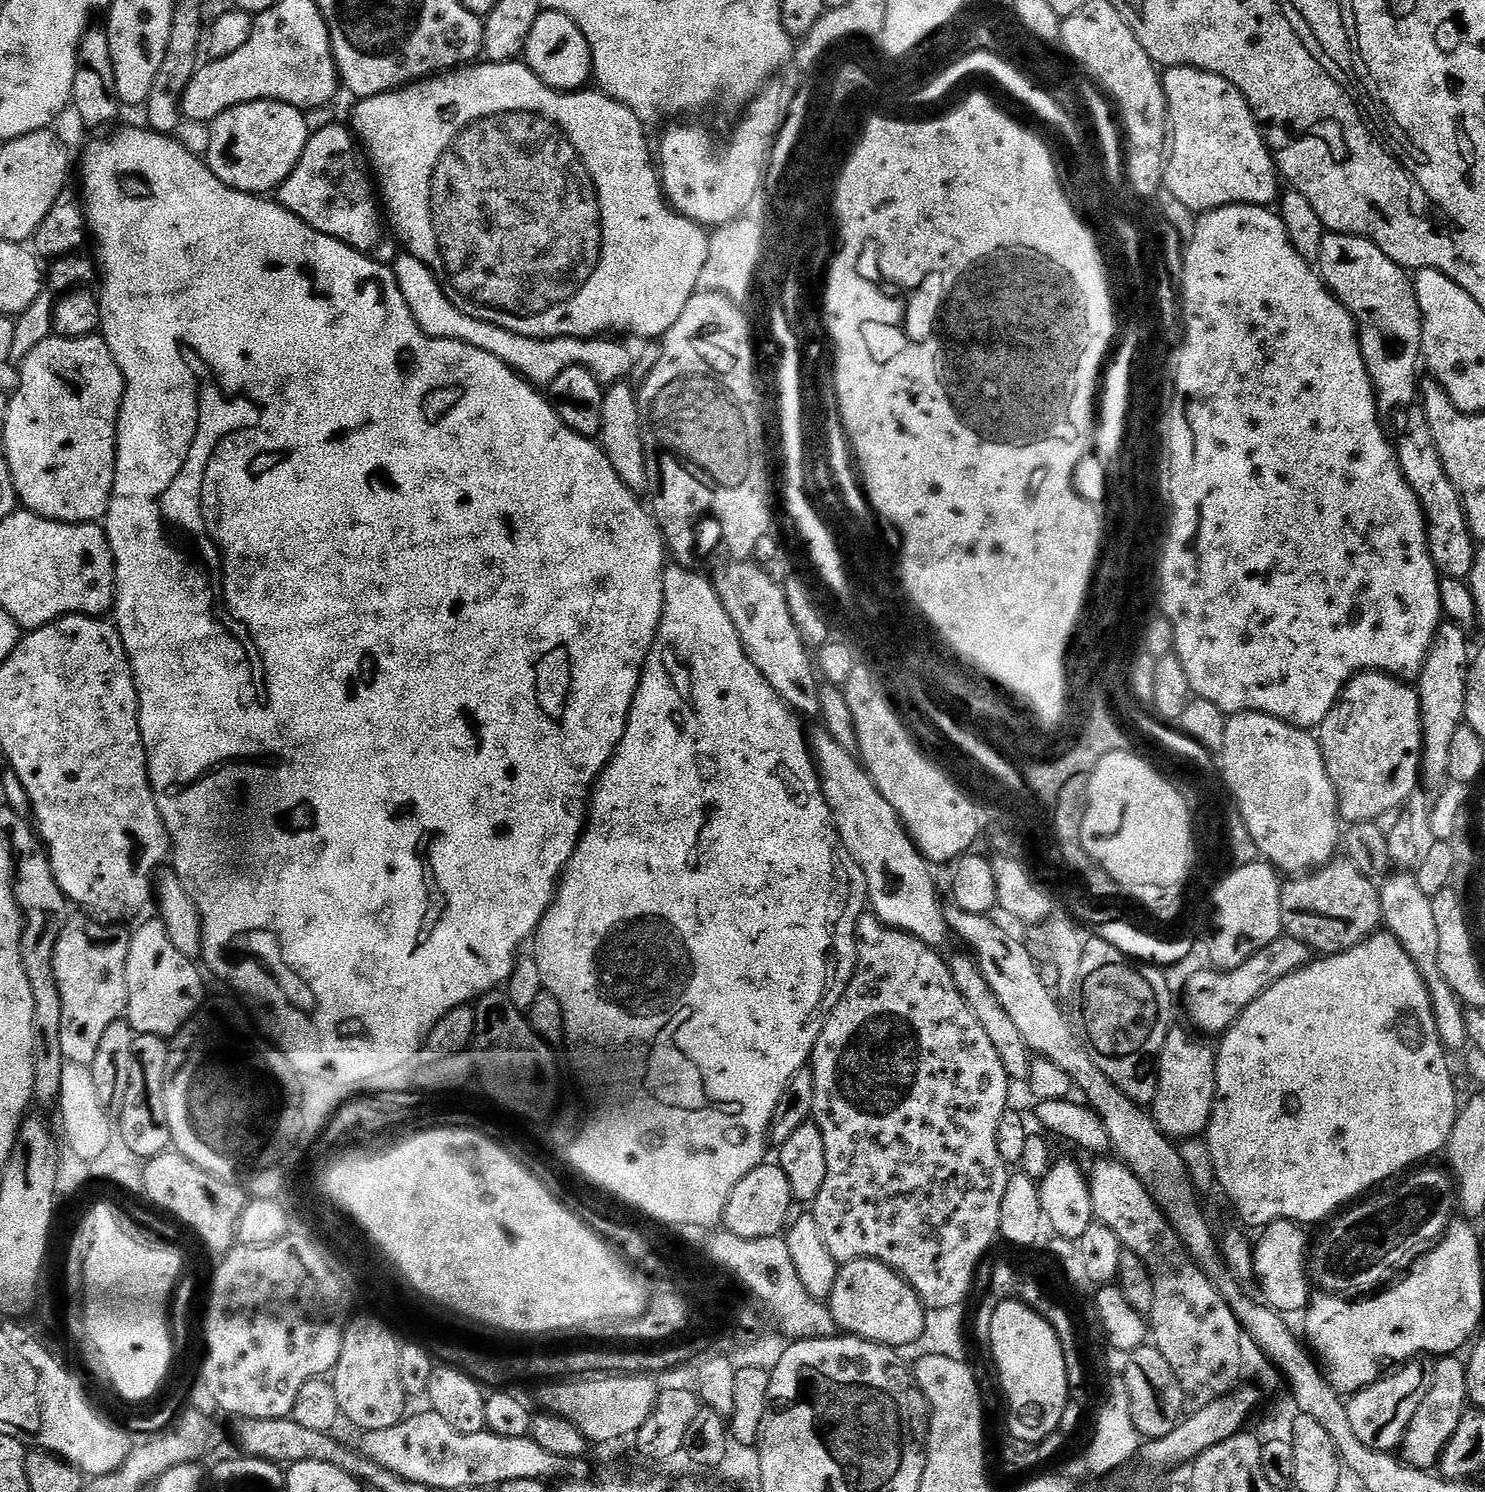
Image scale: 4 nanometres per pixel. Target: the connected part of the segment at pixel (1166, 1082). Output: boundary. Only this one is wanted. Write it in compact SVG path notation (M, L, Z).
M1176 1027L1169 1031L1158 1057L1158 1075L1155 1077L1156 1100L1150 1105L1150 1112L1157 1127L1165 1136L1176 1142L1199 1137L1207 1129L1208 1120L1212 1117L1212 1103L1216 1101L1216 1052L1204 1044L1199 1044L1195 1040L1197 1037L1191 1031L1188 1032Z

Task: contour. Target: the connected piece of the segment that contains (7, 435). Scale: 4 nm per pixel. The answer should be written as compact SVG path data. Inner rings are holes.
M57 334L47 336L26 358L19 361L20 381L16 384L16 393L7 397L8 409L2 421L4 427L4 444L2 451L8 459L8 469L12 475L12 485L16 491L17 501L35 516L44 516L47 520L57 520L63 524L91 524L103 521L108 514L112 501L112 487L116 481L116 422L120 419L120 400L124 397L124 376L120 373L110 346L106 346L103 335L93 334L84 337L64 337Z

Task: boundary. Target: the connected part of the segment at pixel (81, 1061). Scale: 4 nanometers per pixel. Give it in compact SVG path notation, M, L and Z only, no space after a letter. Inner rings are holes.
M76 912L64 924L55 943L54 974L62 1000L61 1047L67 1063L91 1066L106 1029L127 1011L129 939L106 928L91 922L85 913Z

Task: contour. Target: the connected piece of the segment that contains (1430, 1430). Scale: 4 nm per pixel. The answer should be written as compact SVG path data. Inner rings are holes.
M1444 1354L1436 1364L1436 1373L1431 1373L1426 1390L1413 1393L1416 1413L1404 1435L1402 1459L1412 1468L1432 1470L1439 1465L1440 1454L1446 1442L1454 1438L1458 1422L1462 1422L1468 1399L1468 1369L1465 1361L1456 1354Z

